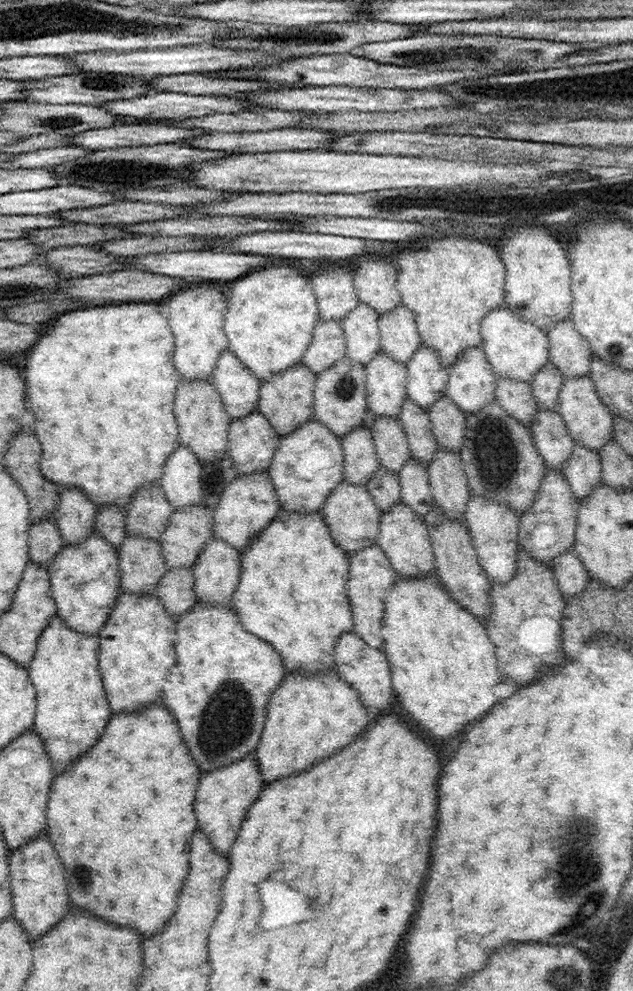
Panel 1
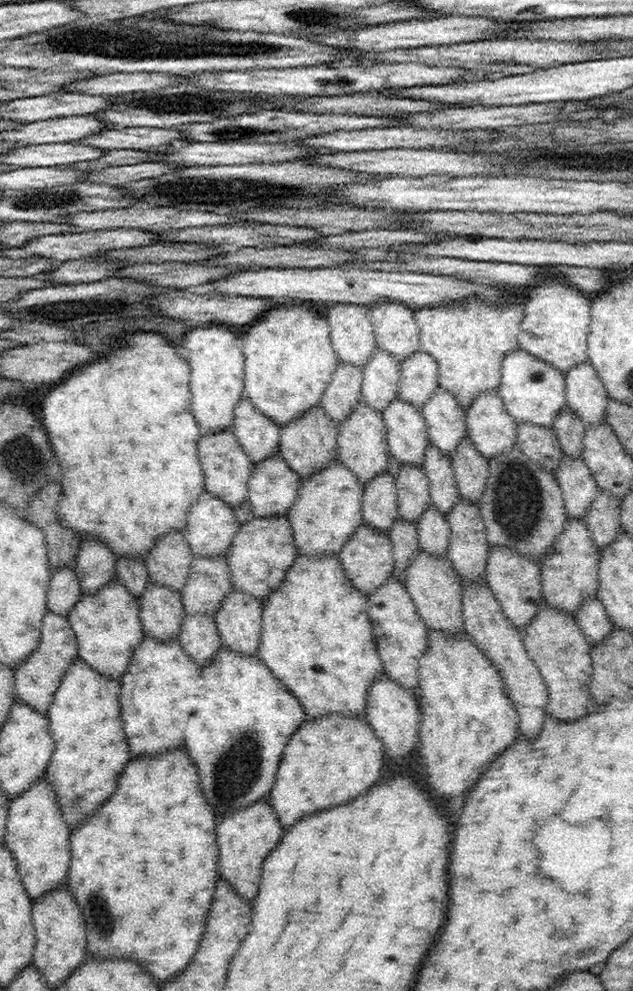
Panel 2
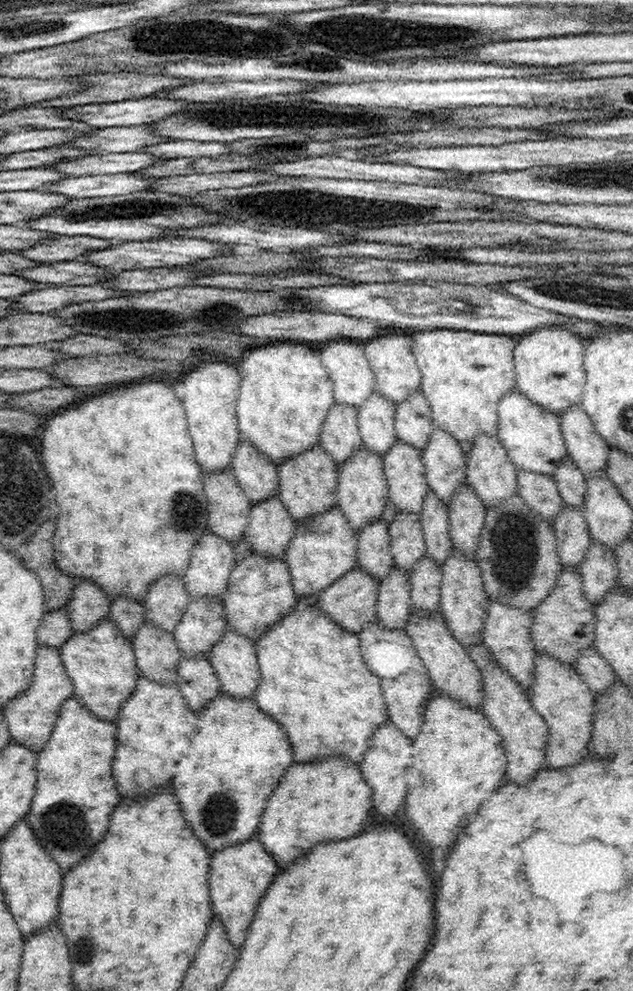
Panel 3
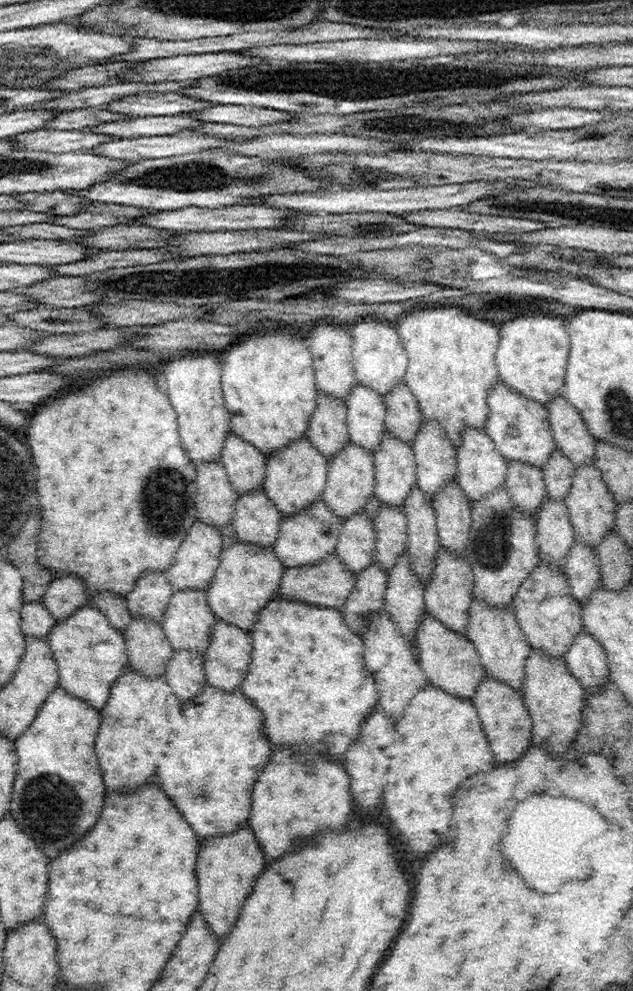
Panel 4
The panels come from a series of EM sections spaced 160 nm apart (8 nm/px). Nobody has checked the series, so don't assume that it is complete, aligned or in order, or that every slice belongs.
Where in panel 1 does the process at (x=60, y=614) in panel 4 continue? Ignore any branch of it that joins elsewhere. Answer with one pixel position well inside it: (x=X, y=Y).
(x=75, y=515)

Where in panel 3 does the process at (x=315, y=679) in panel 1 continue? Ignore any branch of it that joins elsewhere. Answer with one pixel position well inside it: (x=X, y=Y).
(x=329, y=799)

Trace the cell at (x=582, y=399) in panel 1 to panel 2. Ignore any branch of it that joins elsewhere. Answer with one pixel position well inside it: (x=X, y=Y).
(x=615, y=472)

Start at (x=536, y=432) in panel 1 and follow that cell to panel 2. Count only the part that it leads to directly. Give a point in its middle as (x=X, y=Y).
(x=578, y=488)

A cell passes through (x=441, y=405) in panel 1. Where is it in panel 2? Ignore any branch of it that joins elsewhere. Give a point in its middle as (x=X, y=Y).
(x=471, y=468)

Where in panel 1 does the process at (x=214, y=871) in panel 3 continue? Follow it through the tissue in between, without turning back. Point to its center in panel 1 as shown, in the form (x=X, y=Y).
(x=224, y=796)

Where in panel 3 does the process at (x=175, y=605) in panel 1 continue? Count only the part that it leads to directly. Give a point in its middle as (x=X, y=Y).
(x=196, y=678)

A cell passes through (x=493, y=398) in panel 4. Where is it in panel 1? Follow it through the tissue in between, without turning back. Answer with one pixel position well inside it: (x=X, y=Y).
(x=518, y=350)

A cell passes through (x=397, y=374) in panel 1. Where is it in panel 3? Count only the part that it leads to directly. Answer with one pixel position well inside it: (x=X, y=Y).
(x=404, y=471)

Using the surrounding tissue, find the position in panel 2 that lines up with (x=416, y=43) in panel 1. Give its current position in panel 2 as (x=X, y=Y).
(x=433, y=62)

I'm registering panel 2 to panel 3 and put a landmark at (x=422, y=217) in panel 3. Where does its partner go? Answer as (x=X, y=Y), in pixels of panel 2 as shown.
(x=423, y=200)

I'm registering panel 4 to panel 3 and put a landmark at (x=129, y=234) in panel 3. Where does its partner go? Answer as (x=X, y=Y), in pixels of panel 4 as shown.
(x=112, y=200)

